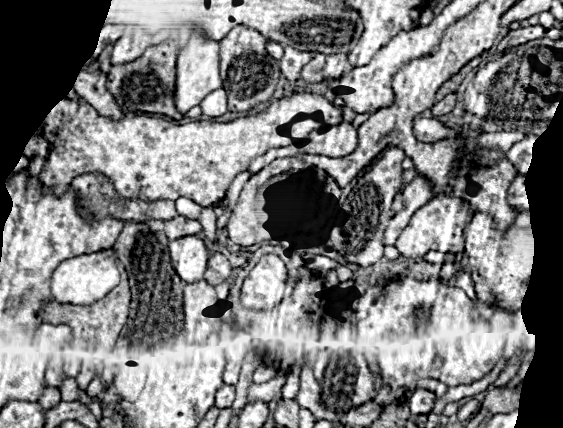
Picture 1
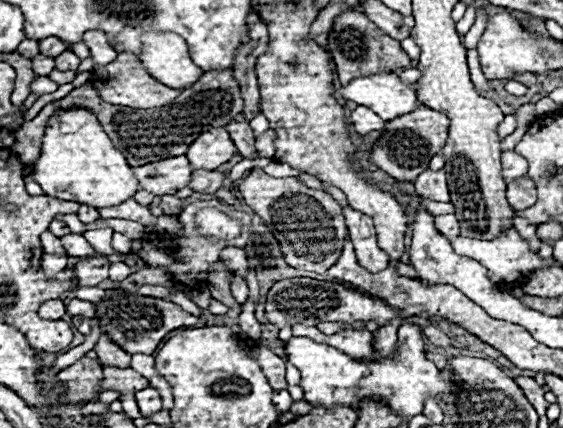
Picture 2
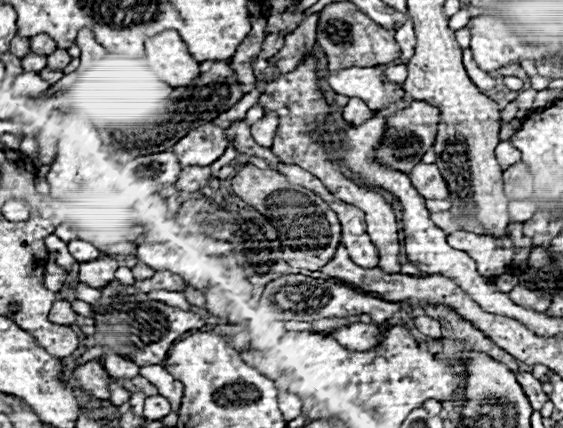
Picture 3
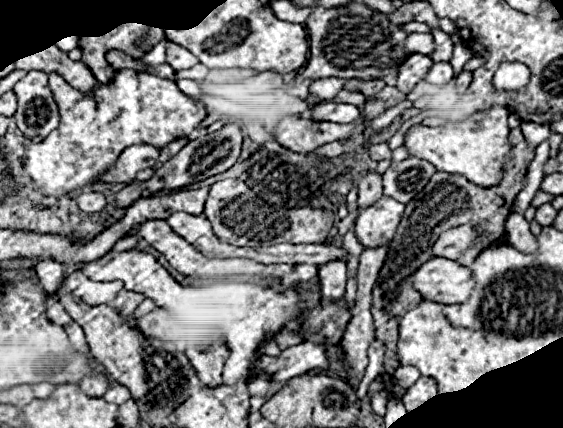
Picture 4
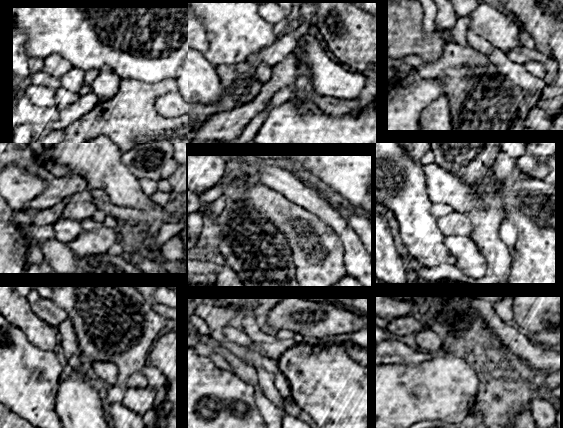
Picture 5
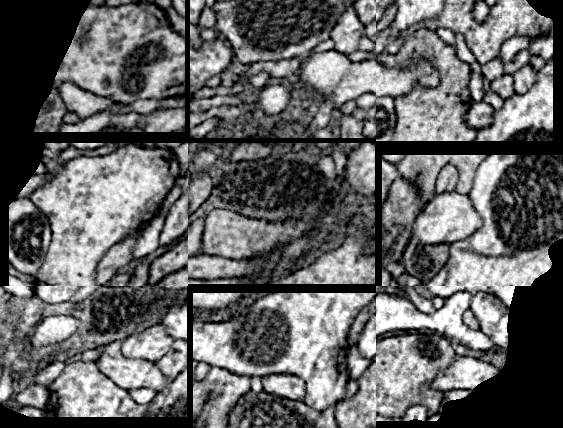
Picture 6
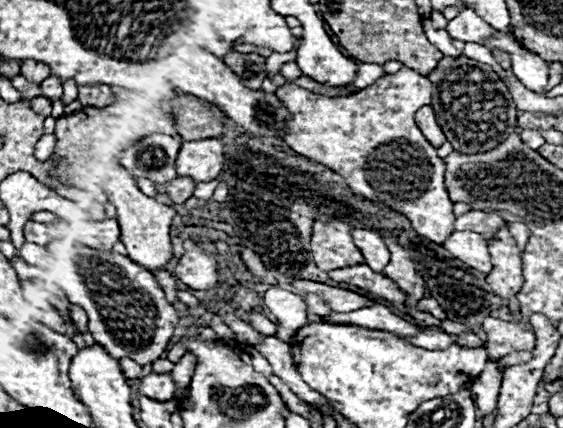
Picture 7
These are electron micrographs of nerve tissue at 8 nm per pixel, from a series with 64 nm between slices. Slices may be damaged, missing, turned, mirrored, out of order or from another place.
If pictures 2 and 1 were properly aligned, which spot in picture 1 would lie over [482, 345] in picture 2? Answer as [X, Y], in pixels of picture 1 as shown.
[462, 66]

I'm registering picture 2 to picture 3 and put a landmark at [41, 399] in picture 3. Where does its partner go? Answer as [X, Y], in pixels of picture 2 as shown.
[34, 394]

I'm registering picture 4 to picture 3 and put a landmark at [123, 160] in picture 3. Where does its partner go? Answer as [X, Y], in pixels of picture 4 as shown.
[434, 175]

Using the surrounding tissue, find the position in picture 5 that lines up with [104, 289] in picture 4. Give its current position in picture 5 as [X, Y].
[462, 246]

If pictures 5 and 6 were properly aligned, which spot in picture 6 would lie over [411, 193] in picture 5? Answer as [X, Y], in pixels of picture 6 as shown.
[233, 350]

